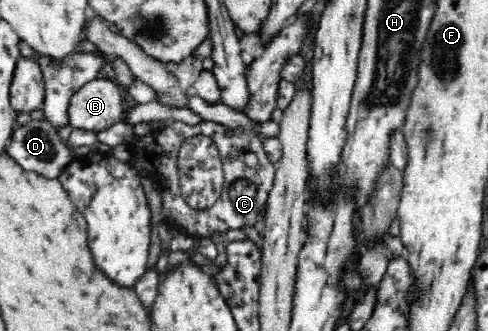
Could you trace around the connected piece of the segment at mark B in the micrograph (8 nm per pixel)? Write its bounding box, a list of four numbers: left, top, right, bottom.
[68,77,126,133]

